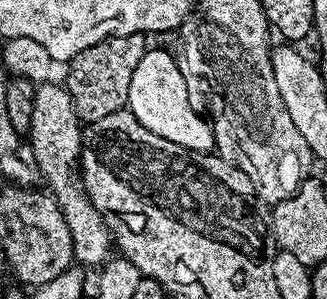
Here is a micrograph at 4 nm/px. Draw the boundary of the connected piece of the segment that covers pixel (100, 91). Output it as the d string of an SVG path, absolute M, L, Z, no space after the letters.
M146 34L113 36L82 49L67 64L67 78L63 84L70 92L74 111L82 123L90 124L113 116L113 112L124 109L129 100L129 84L133 84L133 72L137 64L147 55L149 38Z

